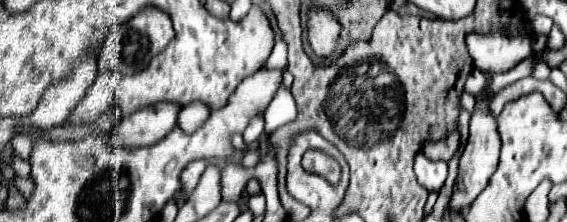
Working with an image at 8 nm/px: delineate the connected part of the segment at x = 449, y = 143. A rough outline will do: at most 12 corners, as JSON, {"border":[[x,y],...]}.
{"border":[[458,132],[424,142],[424,154],[450,160],[458,148]]}

